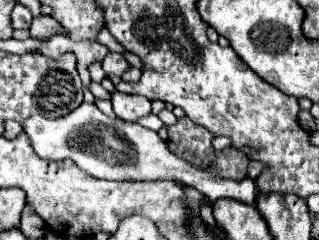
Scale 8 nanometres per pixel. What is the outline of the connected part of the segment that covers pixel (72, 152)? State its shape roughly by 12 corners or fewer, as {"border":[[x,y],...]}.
{"border":[[83,102],[21,122],[37,156],[105,180],[177,180],[211,202],[255,202],[157,132]]}

